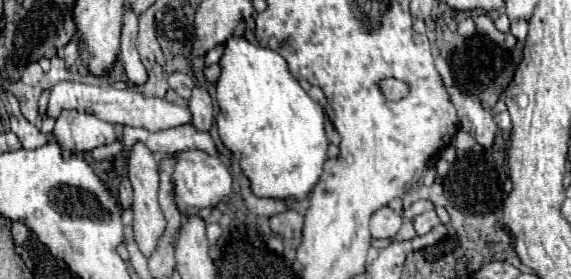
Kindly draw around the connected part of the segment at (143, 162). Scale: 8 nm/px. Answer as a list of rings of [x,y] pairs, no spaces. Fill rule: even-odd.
[[[135,143],[129,151],[127,159],[129,167],[129,181],[133,185],[133,231],[135,231],[135,241],[145,257],[149,257],[157,245],[157,237],[161,237],[161,229],[165,229],[165,219],[161,215],[159,203],[157,203],[157,193],[159,193],[159,163],[153,157],[151,149],[145,147],[145,143]]]

